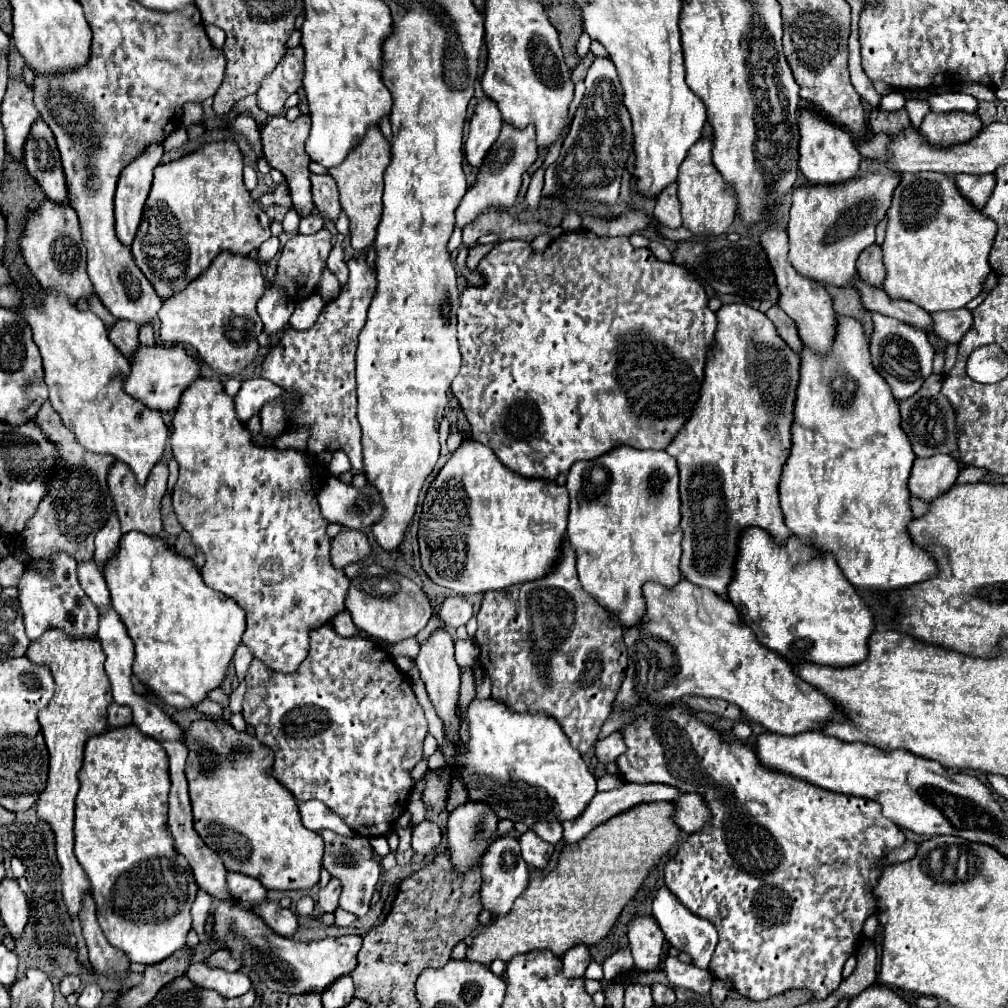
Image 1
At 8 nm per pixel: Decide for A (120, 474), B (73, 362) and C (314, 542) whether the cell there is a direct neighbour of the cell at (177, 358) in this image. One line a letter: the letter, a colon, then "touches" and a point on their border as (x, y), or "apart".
A: apart
B: touches (134, 397)
C: touches (183, 392)

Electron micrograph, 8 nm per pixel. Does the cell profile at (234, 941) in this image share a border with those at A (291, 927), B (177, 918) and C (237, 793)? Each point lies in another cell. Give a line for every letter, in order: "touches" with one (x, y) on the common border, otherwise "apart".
A: touches (269, 925)
B: apart
C: touches (251, 877)

